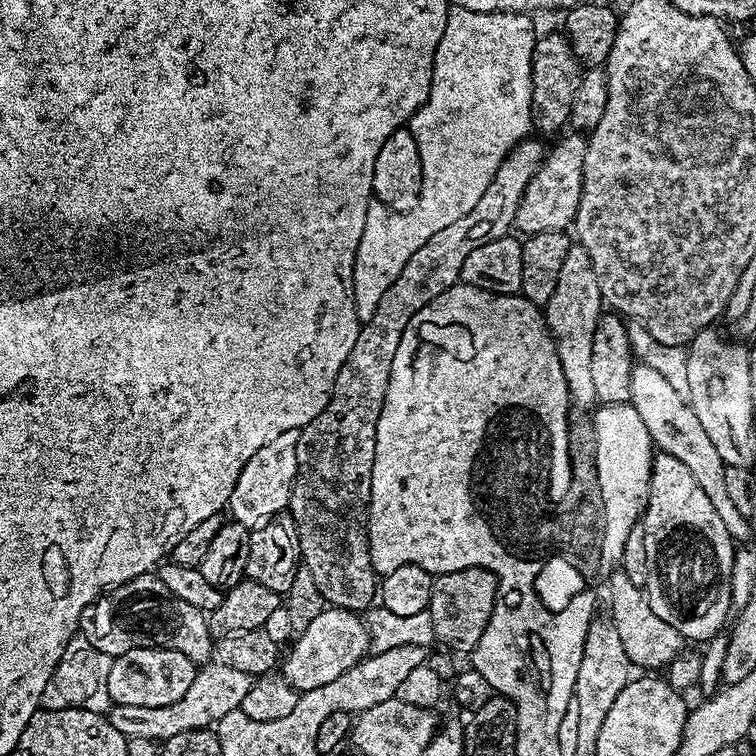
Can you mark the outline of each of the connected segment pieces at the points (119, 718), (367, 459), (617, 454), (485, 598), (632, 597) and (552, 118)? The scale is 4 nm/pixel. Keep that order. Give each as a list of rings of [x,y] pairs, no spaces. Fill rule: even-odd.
[[[209,662],[197,671],[194,682],[190,682],[186,694],[182,694],[182,698],[178,698],[178,702],[157,708],[113,704],[106,715],[110,726],[114,726],[114,730],[118,730],[118,734],[122,734],[129,741],[134,738],[150,738],[157,742],[163,742],[182,731],[196,731],[199,728],[211,729],[219,720],[226,718],[226,714],[230,714],[234,709],[242,706],[242,700],[246,698],[253,679],[242,670],[234,670],[230,666]]]
[[[532,139],[521,140],[508,151],[508,156],[502,162],[502,166],[498,166],[490,186],[486,186],[486,194],[478,198],[474,210],[470,210],[466,218],[458,218],[458,222],[438,230],[434,238],[426,238],[425,244],[419,250],[414,250],[414,254],[410,254],[406,266],[402,266],[402,274],[394,278],[394,286],[390,286],[390,290],[382,294],[382,302],[378,302],[378,310],[374,310],[374,318],[361,323],[360,333],[354,342],[354,350],[350,350],[342,370],[338,370],[338,378],[334,382],[332,393],[322,414],[318,414],[318,418],[314,418],[306,427],[300,429],[298,470],[287,511],[296,523],[302,567],[310,570],[314,583],[318,585],[318,594],[322,594],[325,605],[364,614],[372,603],[374,605],[377,603],[378,577],[372,568],[368,545],[368,504],[372,500],[372,471],[378,418],[382,414],[382,406],[390,382],[394,353],[398,350],[398,342],[410,318],[414,318],[414,314],[418,314],[422,306],[438,298],[438,294],[461,283],[462,262],[466,262],[466,257],[473,250],[478,250],[478,246],[486,246],[486,242],[494,242],[494,238],[502,238],[513,231],[518,202],[524,197],[530,178],[534,178],[540,165],[544,163],[546,155],[546,148]]]
[[[629,402],[626,404],[605,404],[599,409],[596,468],[598,482],[601,483],[602,506],[605,507],[605,532],[601,554],[613,562],[619,561],[620,554],[626,546],[626,538],[630,538],[630,530],[637,527],[642,513],[648,507],[648,487],[652,477],[652,461],[654,459],[654,445],[650,434],[646,430],[646,422],[638,418],[638,410]]]
[[[484,568],[444,570],[432,581],[432,593],[426,613],[432,619],[432,632],[445,649],[453,653],[471,653],[478,646],[496,605],[496,576]]]
[[[616,570],[608,580],[608,608],[611,620],[618,628],[619,637],[622,638],[623,649],[637,669],[663,669],[685,651],[684,637],[678,630],[674,630],[674,626],[670,626],[670,622],[662,622],[662,618],[658,618],[658,614],[650,610],[645,589],[634,586],[634,582],[626,578],[623,570]]]
[[[563,31],[548,32],[537,35],[534,54],[532,55],[532,126],[538,133],[555,137],[563,124],[567,125],[572,119],[572,107],[574,106],[574,94],[578,91],[578,82],[582,75],[580,59],[574,54],[567,35]]]

